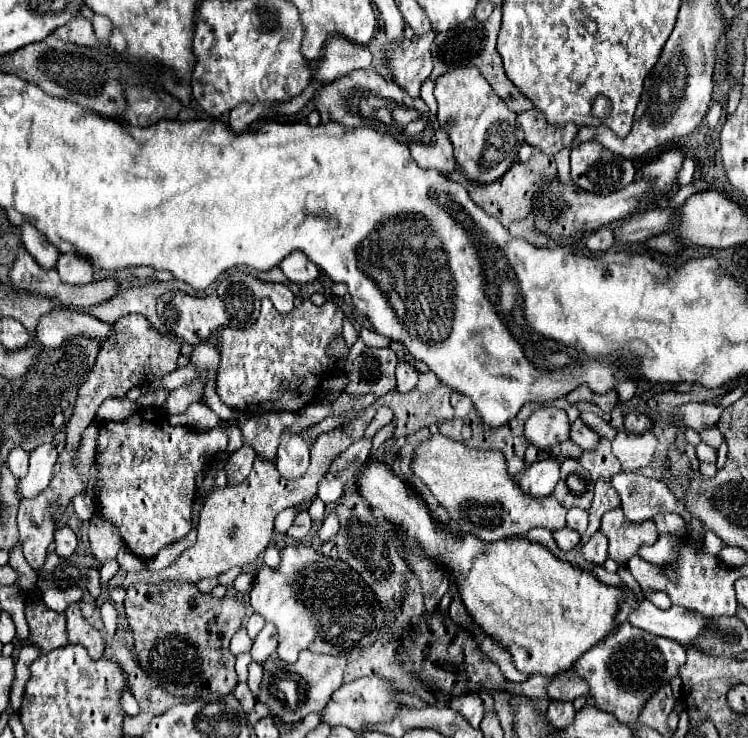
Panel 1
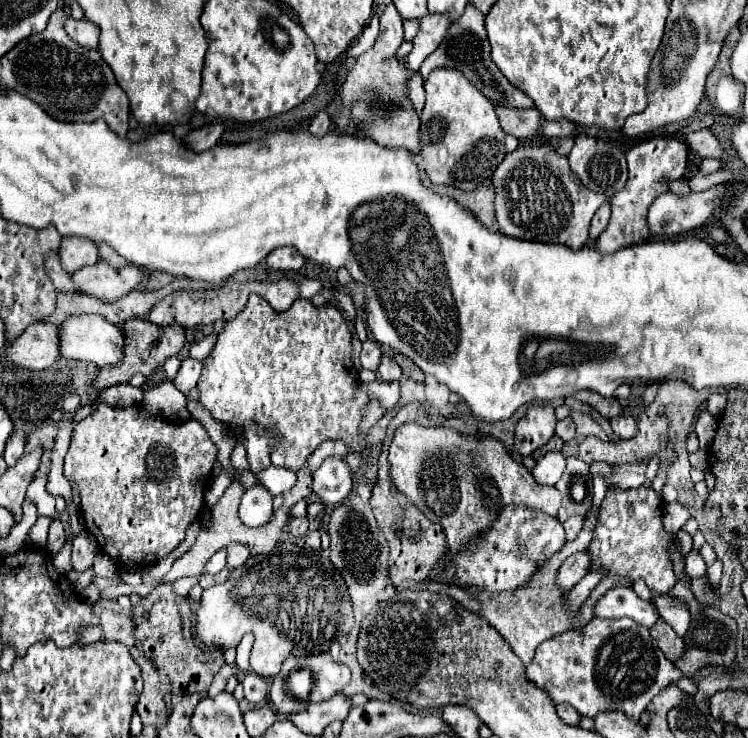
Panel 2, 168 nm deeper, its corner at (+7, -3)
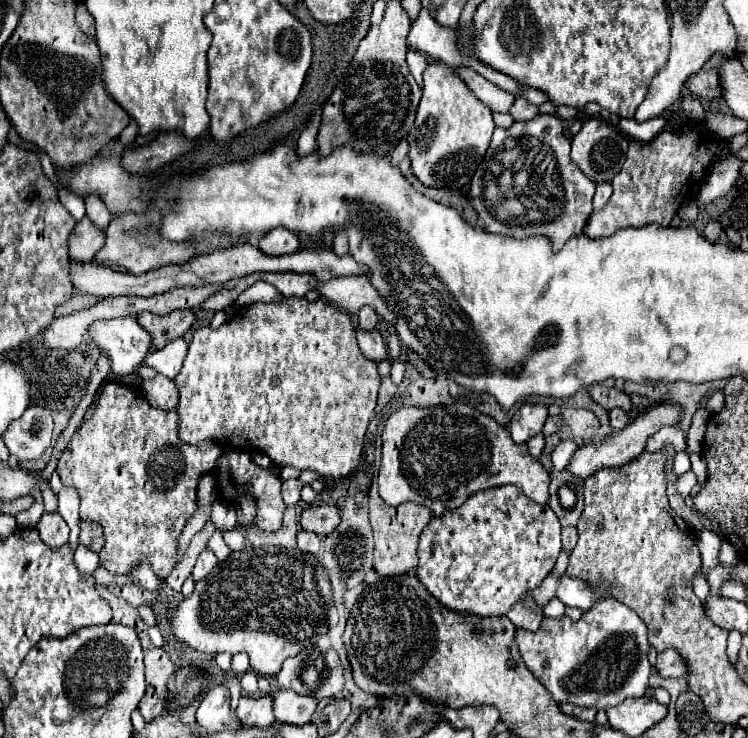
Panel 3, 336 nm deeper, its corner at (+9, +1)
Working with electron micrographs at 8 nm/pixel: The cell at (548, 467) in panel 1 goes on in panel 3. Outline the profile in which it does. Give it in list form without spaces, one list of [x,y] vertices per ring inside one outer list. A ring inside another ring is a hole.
[[[562,439],[554,453],[552,453],[552,465],[554,465],[554,471],[562,471],[566,469],[566,465],[570,463],[570,457],[574,455],[574,451],[578,449],[578,443],[574,439]]]

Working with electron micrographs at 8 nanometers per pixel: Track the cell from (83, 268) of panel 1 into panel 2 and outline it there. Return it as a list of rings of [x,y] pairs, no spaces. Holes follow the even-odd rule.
[[[76,237],[62,241],[58,255],[60,255],[62,269],[70,275],[82,267],[92,267],[98,263],[96,245],[92,245],[92,241],[84,241],[84,239],[76,239]]]

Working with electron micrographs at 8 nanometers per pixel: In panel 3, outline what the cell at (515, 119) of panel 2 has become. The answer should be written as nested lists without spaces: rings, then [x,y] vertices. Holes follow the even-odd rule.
[[[458,67],[456,69],[456,75],[476,93],[476,97],[480,101],[484,101],[492,111],[500,111],[500,113],[506,113],[510,111],[510,105],[512,105],[512,95],[502,91],[500,87],[496,87],[494,83],[486,81],[482,75],[478,75],[474,69],[470,67]]]

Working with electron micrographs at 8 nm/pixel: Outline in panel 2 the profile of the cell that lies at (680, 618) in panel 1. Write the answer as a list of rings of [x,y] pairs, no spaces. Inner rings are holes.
[[[614,587],[610,589],[594,607],[594,615],[604,619],[622,619],[628,617],[644,627],[654,627],[660,619],[658,607],[650,601],[640,599],[632,589]]]

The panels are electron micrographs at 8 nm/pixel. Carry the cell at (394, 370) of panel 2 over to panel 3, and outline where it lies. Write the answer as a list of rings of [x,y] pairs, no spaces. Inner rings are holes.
[[[356,327],[356,337],[358,337],[358,345],[362,349],[362,353],[368,357],[368,359],[374,359],[374,361],[384,361],[388,357],[388,347],[380,335],[378,329],[374,331],[364,331],[360,327]]]

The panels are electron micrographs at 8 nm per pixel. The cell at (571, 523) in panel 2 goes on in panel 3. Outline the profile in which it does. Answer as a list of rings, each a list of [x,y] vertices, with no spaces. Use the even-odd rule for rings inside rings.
[[[564,527],[562,529],[562,551],[572,551],[576,543],[578,543],[576,527]]]

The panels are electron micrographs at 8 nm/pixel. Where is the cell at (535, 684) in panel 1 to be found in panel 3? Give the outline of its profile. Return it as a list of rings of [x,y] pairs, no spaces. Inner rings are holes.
[[[608,597],[596,607],[588,609],[578,621],[570,621],[566,615],[558,619],[544,619],[542,627],[532,633],[526,629],[516,629],[516,645],[532,675],[546,687],[556,703],[574,703],[580,707],[596,707],[604,703],[604,707],[618,705],[626,697],[640,697],[648,689],[648,677],[652,675],[652,665],[648,663],[648,633],[642,619],[626,605]]]

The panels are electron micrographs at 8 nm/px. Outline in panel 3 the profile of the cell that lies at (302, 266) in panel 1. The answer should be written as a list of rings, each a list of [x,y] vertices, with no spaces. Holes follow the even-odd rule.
[[[276,227],[270,233],[266,233],[258,247],[266,253],[266,255],[288,255],[288,253],[296,253],[300,249],[300,237],[290,233],[284,227]]]

